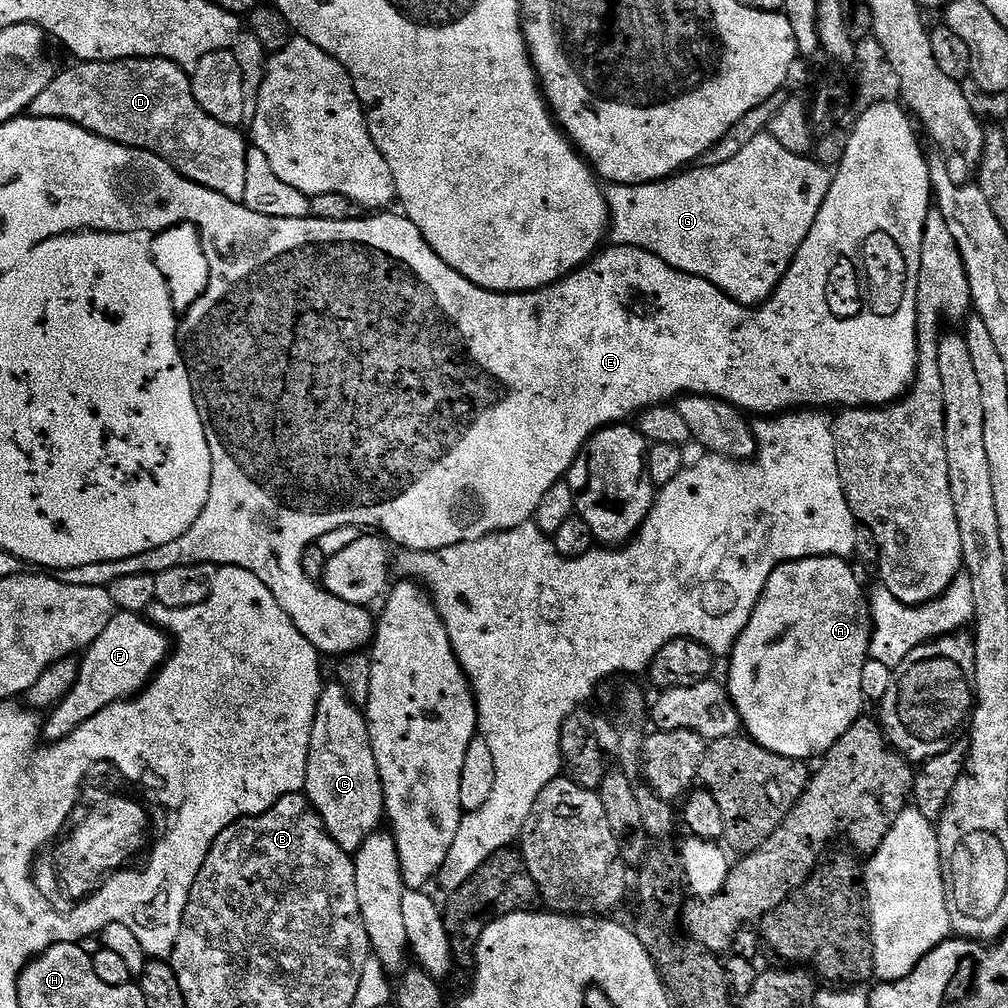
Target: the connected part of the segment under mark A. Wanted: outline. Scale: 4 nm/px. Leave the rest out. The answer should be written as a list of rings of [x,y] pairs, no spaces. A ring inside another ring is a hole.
[[[812,556],[809,560],[792,560],[788,564],[779,564],[770,574],[764,595],[756,603],[746,630],[734,645],[735,651],[741,653],[733,654],[733,664],[728,668],[728,697],[736,708],[743,731],[766,751],[794,760],[800,760],[803,756],[808,762],[815,756],[816,760],[825,755],[825,745],[820,745],[824,740],[824,732],[820,728],[812,732],[812,740],[816,743],[813,748],[806,749],[804,755],[796,749],[804,740],[803,730],[796,728],[796,708],[810,703],[815,692],[824,695],[824,712],[829,722],[840,724],[829,734],[829,745],[838,742],[865,711],[866,686],[862,682],[862,672],[864,664],[869,661],[873,626],[872,618],[866,611],[865,589],[856,585],[856,576],[852,570],[854,568],[851,563],[848,565],[848,562],[835,556]]]

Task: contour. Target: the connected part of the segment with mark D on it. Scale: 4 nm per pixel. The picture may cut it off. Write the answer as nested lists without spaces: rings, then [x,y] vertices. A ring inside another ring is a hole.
[[[139,56],[129,60],[90,60],[87,62],[76,62],[73,65],[73,68],[68,68],[65,72],[64,69],[57,71],[56,75],[48,81],[46,90],[42,90],[42,94],[38,94],[38,97],[35,98],[29,108],[29,113],[35,119],[69,120],[72,124],[85,128],[87,132],[93,132],[96,136],[106,138],[115,144],[124,144],[128,148],[150,151],[155,156],[160,156],[163,160],[168,161],[180,175],[187,178],[190,182],[201,184],[203,188],[214,190],[231,200],[243,201],[246,194],[246,154],[250,147],[249,141],[246,139],[245,133],[244,136],[240,133],[241,129],[239,127],[223,124],[214,118],[210,118],[210,114],[206,114],[206,110],[202,110],[202,106],[198,106],[198,98],[194,98],[194,90],[192,89],[192,77],[185,69],[179,68],[173,60],[163,60],[160,56]]]

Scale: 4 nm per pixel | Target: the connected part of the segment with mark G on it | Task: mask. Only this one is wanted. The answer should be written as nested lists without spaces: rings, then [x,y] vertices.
[[[765,134],[754,138],[754,142],[748,143],[739,154],[734,154],[734,158],[730,158],[730,162],[713,162],[709,168],[692,166],[687,170],[677,172],[675,176],[669,176],[667,180],[655,180],[652,184],[611,185],[606,192],[611,243],[613,245],[629,244],[635,248],[653,252],[655,256],[662,258],[662,262],[666,262],[672,268],[677,268],[679,272],[708,280],[715,288],[723,290],[737,304],[759,306],[771,296],[782,277],[788,273],[792,259],[798,254],[806,234],[810,234],[810,226],[814,226],[814,218],[818,218],[818,210],[822,210],[822,202],[826,202],[826,194],[832,185],[833,173],[827,167],[813,162],[811,159],[808,161],[808,159],[807,155],[799,156],[786,150],[786,146],[780,145],[771,134]]]

